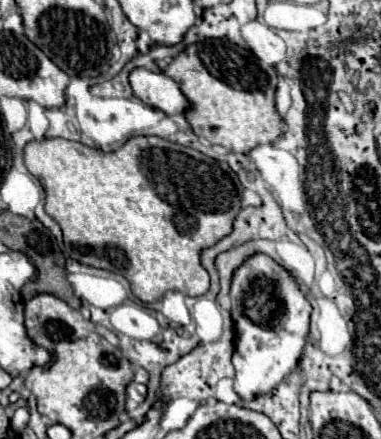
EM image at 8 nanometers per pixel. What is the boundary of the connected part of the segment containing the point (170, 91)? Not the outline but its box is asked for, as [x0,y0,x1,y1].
[128,68,190,114]

